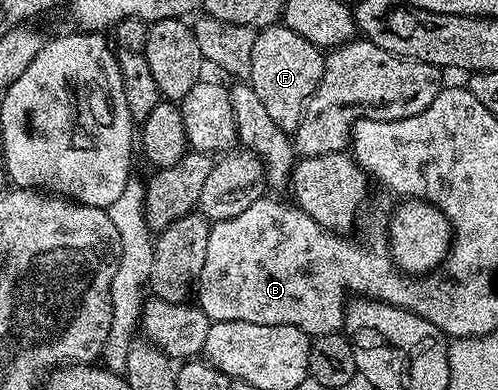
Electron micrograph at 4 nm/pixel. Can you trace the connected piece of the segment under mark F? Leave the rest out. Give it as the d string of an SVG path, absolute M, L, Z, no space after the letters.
M283 23L267 25L257 32L248 81L258 94L258 100L265 105L267 113L274 118L274 123L278 123L278 127L282 127L289 135L295 134L306 103L320 86L324 58L325 54L314 43L310 43L310 39L302 39L298 31Z

